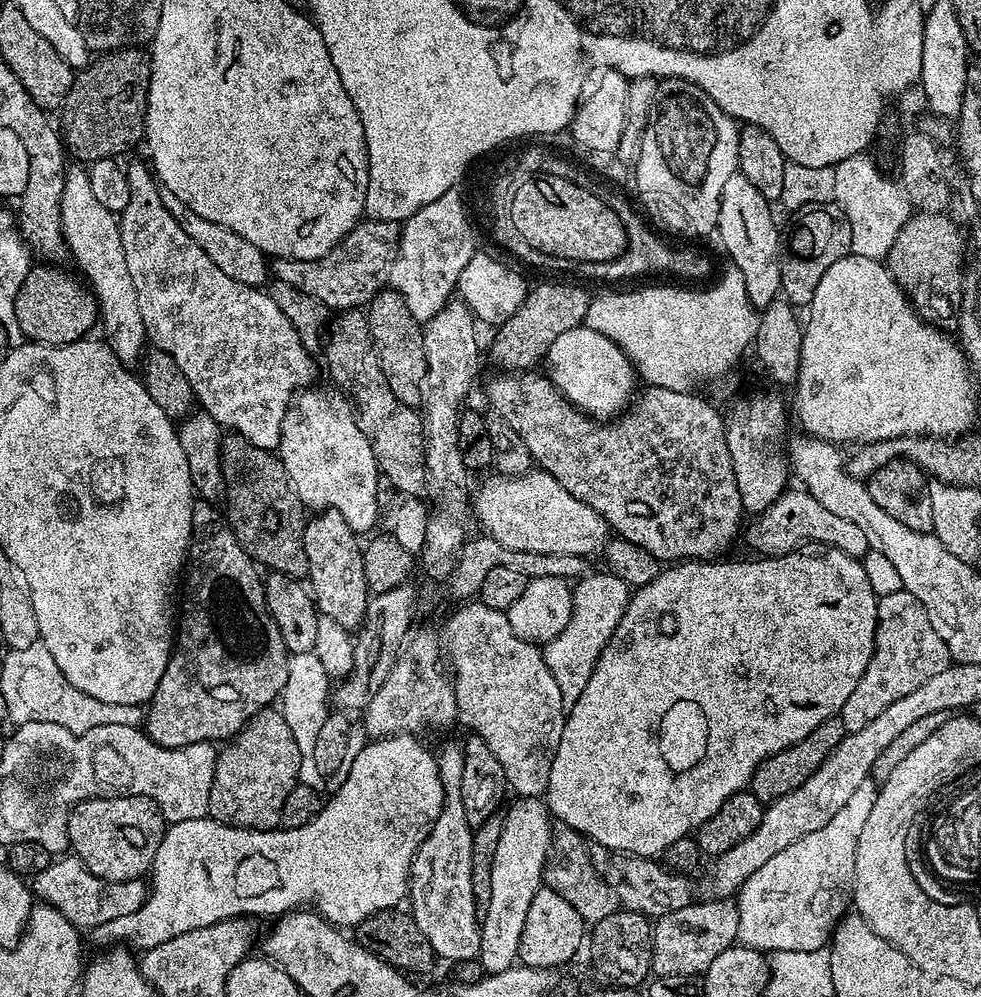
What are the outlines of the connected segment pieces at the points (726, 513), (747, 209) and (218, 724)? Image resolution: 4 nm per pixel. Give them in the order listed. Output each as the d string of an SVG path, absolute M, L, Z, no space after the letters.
M504 370L499 374L496 374L500 376L494 377L493 380L488 384L488 404L490 407L492 407L489 409L491 409L491 411L498 418L503 418L510 426L514 426L514 431L518 434L518 438L522 438L522 442L526 444L526 450L530 450L533 461L535 461L535 463L539 465L543 471L550 473L551 476L555 478L555 480L557 480L561 486L563 486L563 488L570 490L570 494L574 494L574 498L578 498L578 502L586 502L586 506L590 506L590 510L594 510L596 513L598 513L599 516L602 517L608 524L609 529L611 529L611 531L615 533L619 539L630 542L635 546L635 548L646 550L652 557L655 558L655 560L659 560L661 562L704 562L709 558L716 558L721 554L724 554L719 554L719 552L726 551L727 548L735 542L736 535L738 535L739 532L741 535L742 524L740 528L740 519L745 519L746 513L744 511L744 507L742 506L742 498L738 494L738 482L736 481L734 466L732 465L732 459L730 458L730 450L728 449L728 429L726 427L726 420L722 415L722 412L719 412L714 405L707 404L702 397L696 396L697 393L695 391L679 392L678 390L666 390L665 388L654 388L648 386L643 389L645 392L642 393L641 396L639 393L639 395L637 395L635 399L629 403L628 407L625 408L623 412L619 413L619 415L617 415L615 418L609 419L607 422L597 422L591 415L585 414L583 411L581 411L581 409L577 408L575 404L571 404L568 399L565 398L562 393L560 393L557 388L552 385L551 379L549 379L547 375L541 374L541 376L539 376L538 373L539 371L536 370Z
M728 192L728 200L723 200L724 204L728 204L728 208L724 208L724 212L718 210L718 222L716 223L716 232L720 236L720 244L728 251L731 263L742 274L742 282L746 282L746 298L750 300L753 308L762 310L766 306L770 306L772 301L781 295L780 291L780 250L782 247L779 239L772 240L772 236L768 232L764 232L764 208L765 201L760 199L758 192L748 192L748 196L744 196L744 200L740 200L740 196L744 196L744 192Z
M200 502L192 510L192 542L182 569L182 588L188 593L184 605L178 608L173 654L142 721L144 731L158 746L181 748L198 742L231 741L254 714L275 705L286 686L290 654L282 642L282 634L278 634L278 626L274 626L274 618L268 613L261 569L242 550L225 513L216 508L219 507Z

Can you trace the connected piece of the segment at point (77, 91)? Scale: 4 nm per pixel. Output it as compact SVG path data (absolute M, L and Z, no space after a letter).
M133 46L97 55L87 68L73 75L70 94L66 94L63 106L58 109L58 131L73 161L87 166L99 160L120 158L131 144L139 145L143 141L151 65L149 53Z

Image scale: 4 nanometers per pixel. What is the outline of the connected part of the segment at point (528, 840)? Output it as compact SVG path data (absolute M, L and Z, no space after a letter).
M540 798L513 799L512 809L503 813L502 838L498 838L498 850L494 854L494 870L490 870L490 907L486 918L480 921L479 962L485 973L501 972L513 967L520 955L522 926L526 926L526 913L530 911L530 901L542 886L544 870L552 851L553 817L547 803Z

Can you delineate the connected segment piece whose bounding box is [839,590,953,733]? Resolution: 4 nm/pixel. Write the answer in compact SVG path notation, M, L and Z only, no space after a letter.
M895 590L879 597L876 602L876 641L870 662L866 666L866 674L858 678L858 686L846 698L846 706L840 711L840 721L845 733L852 733L869 725L878 714L886 710L886 706L913 693L918 686L936 677L942 670L953 663L950 650L942 638L930 626L930 618L926 618L926 610L914 598L914 594Z

